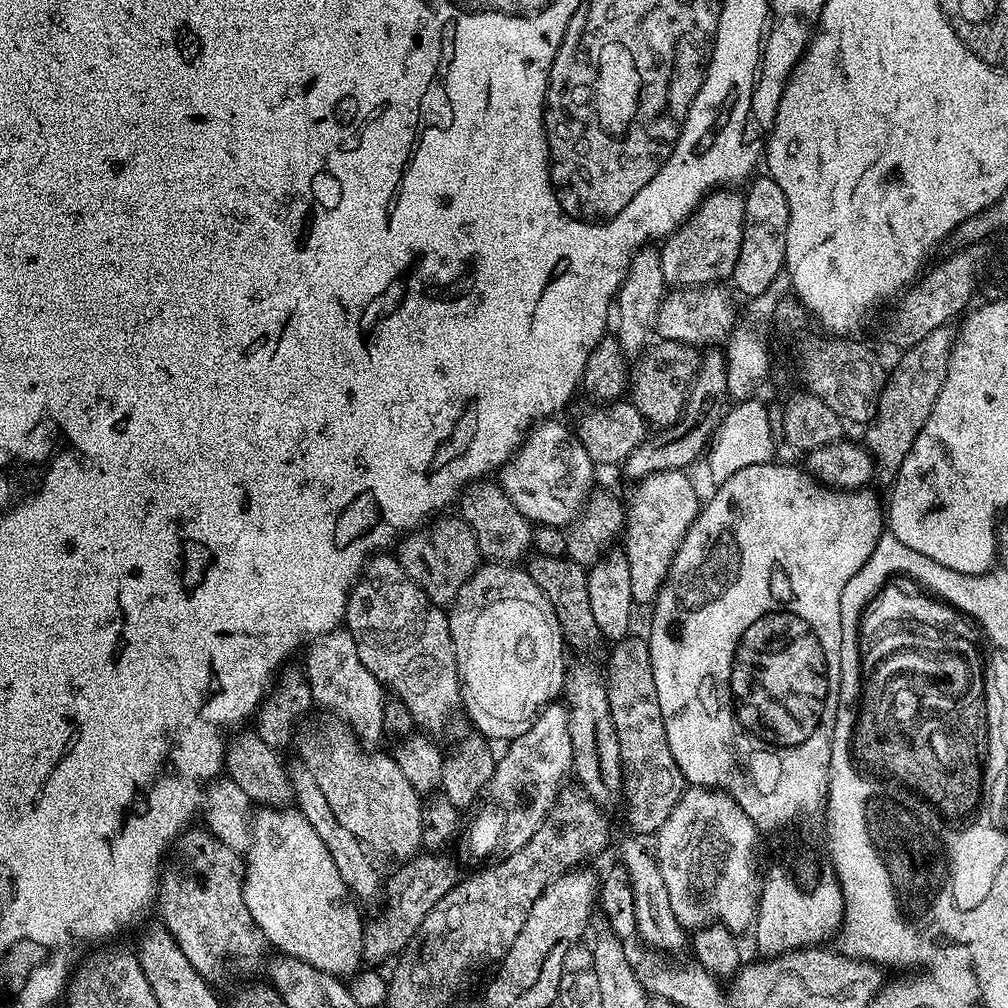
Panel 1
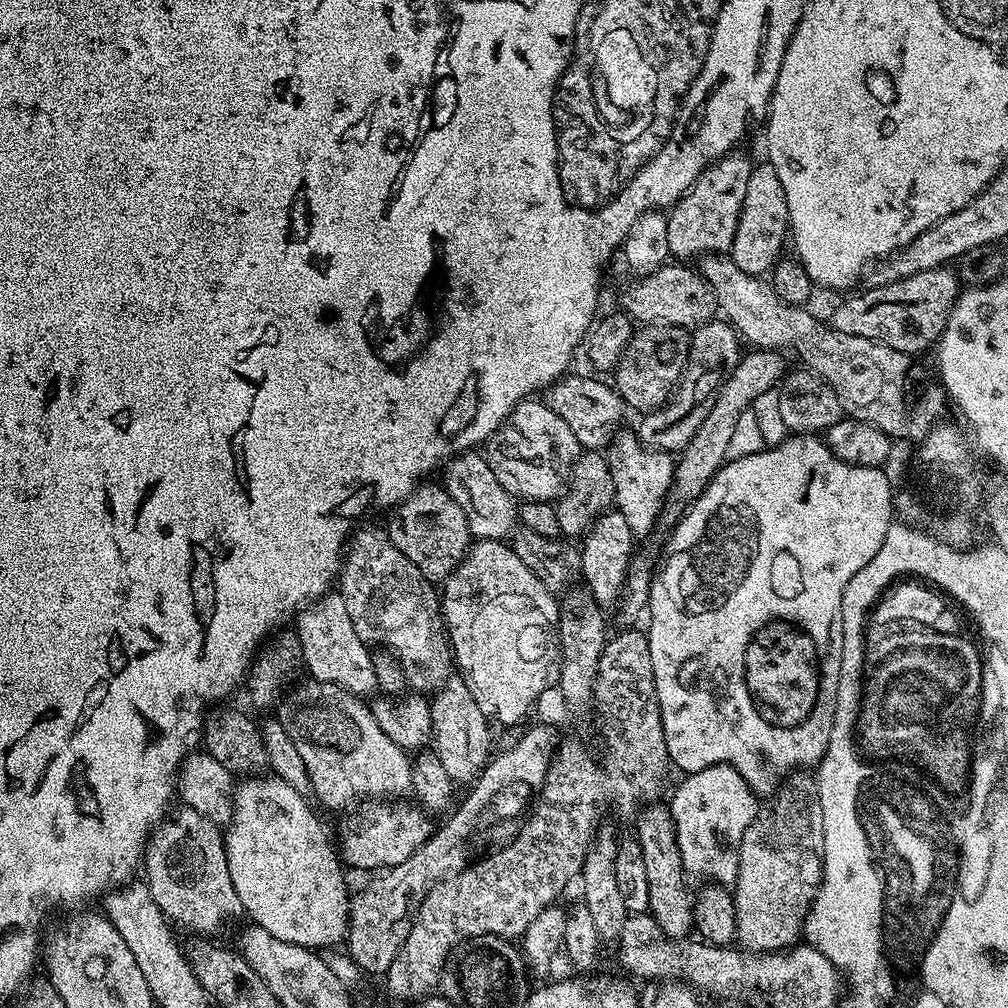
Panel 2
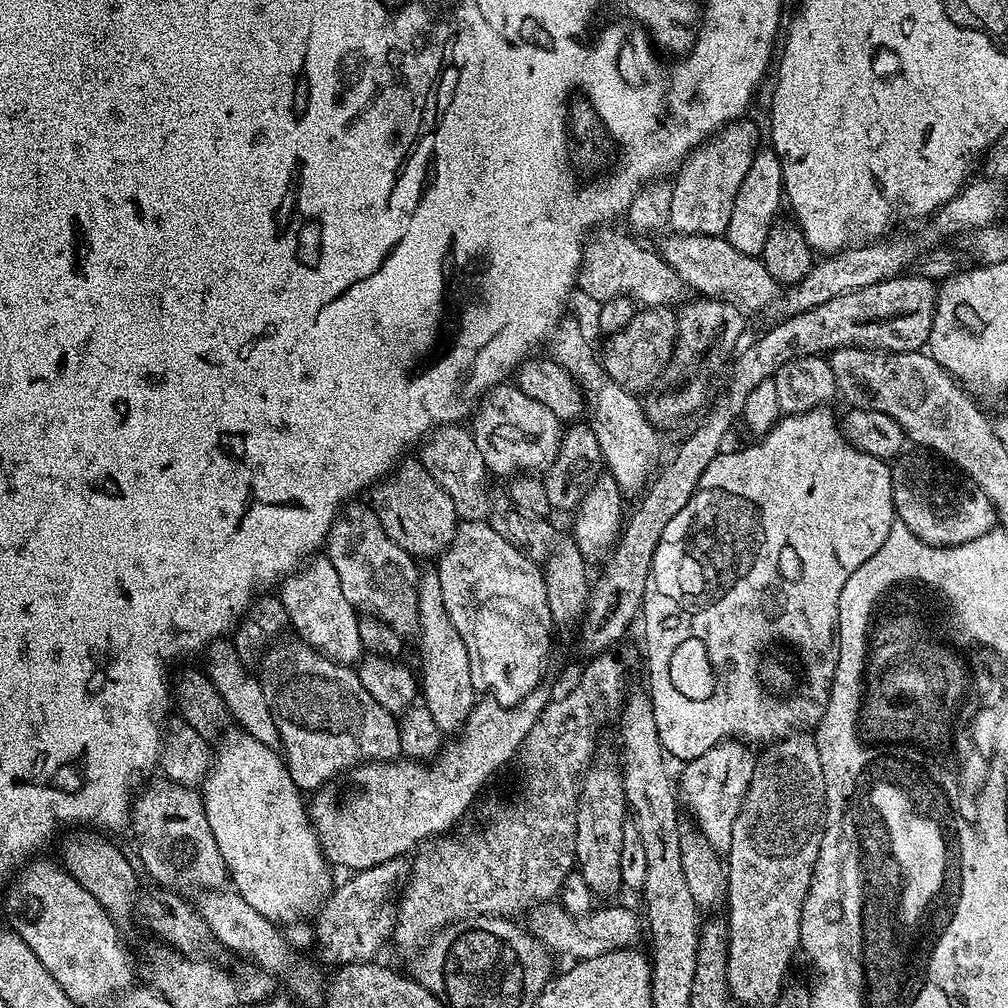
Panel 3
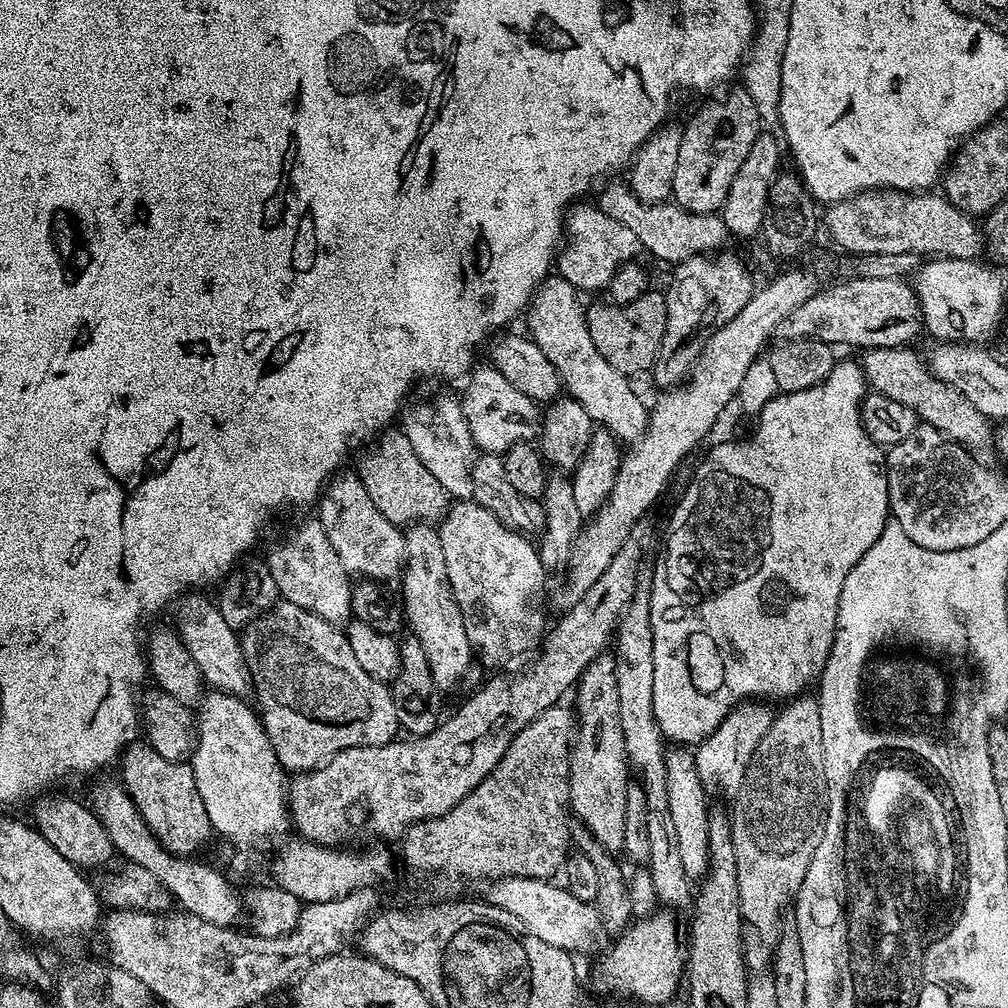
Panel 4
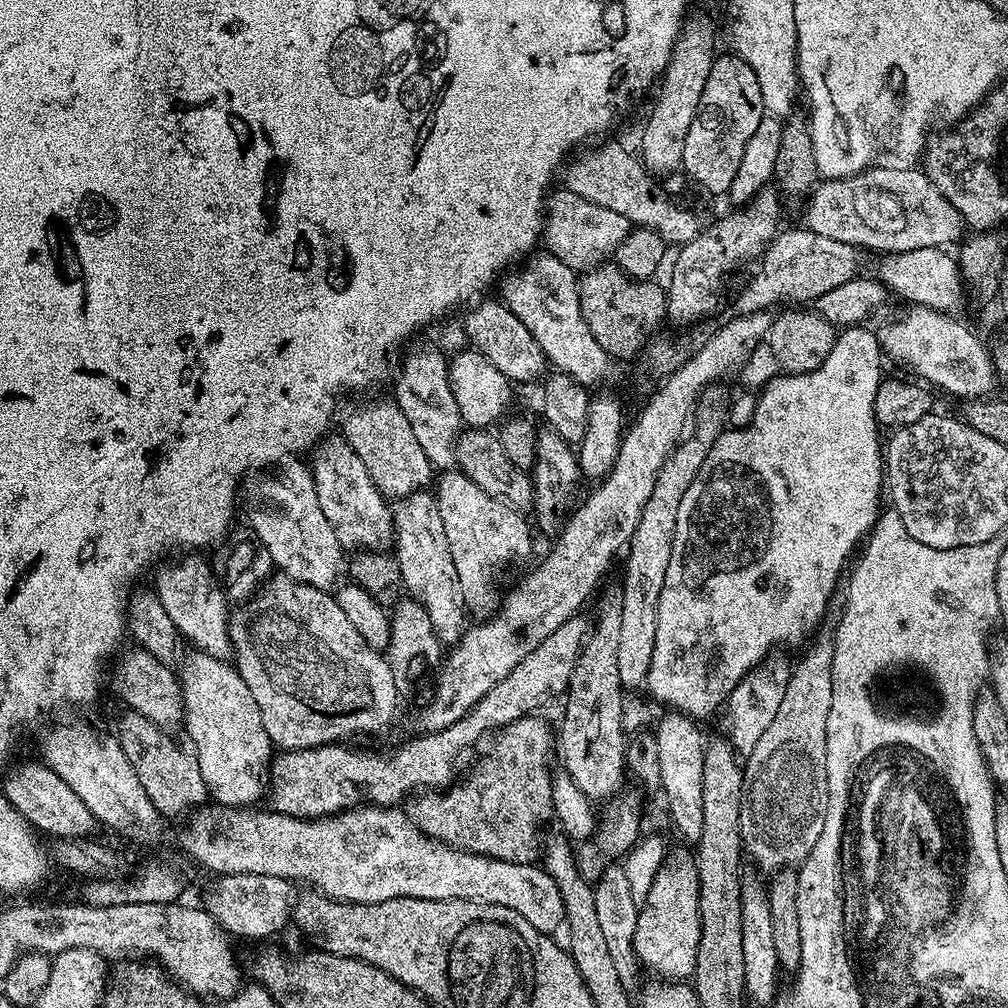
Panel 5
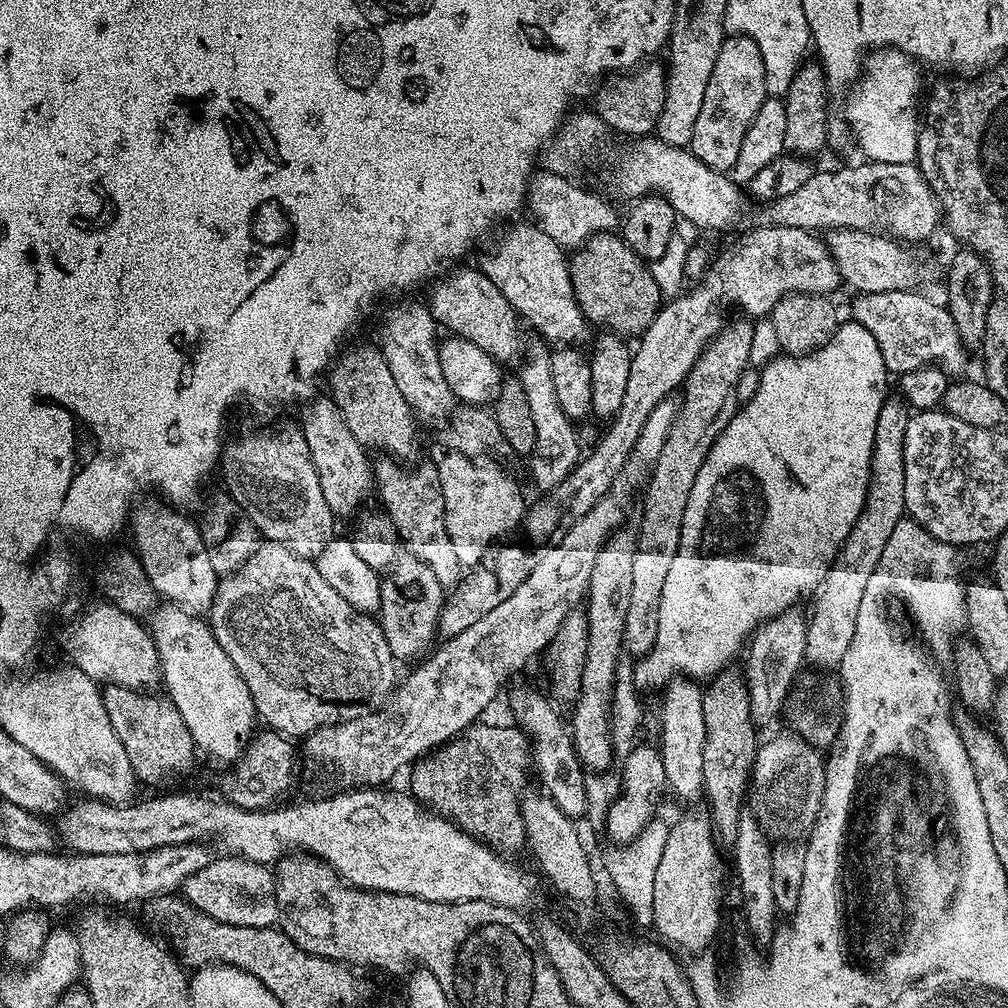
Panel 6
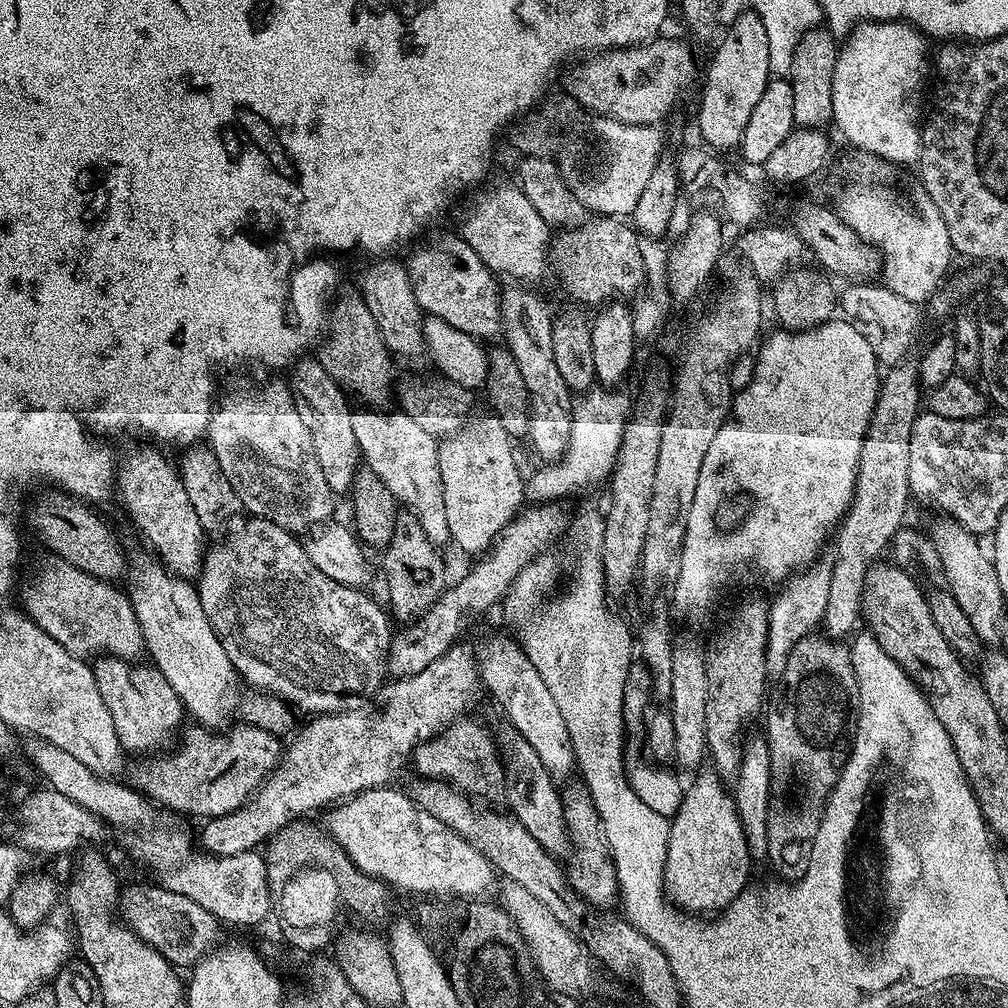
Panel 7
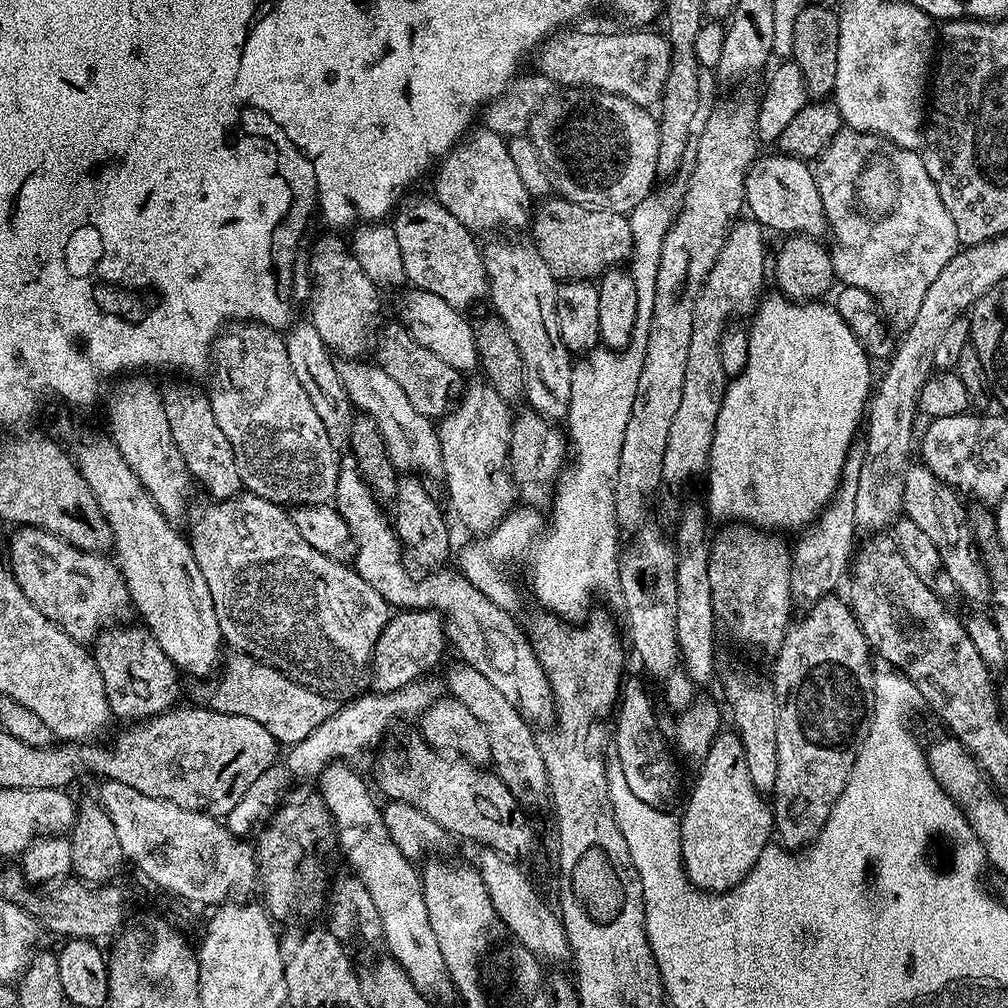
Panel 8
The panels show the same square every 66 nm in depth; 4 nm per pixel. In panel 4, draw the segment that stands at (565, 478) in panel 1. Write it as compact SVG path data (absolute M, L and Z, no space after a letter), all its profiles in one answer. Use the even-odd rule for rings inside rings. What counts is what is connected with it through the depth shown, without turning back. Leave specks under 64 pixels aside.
M481 366L473 369L466 382L466 394L460 398L477 449L489 455L501 455L518 443L533 441L542 428L542 412L537 401L515 389L497 368Z

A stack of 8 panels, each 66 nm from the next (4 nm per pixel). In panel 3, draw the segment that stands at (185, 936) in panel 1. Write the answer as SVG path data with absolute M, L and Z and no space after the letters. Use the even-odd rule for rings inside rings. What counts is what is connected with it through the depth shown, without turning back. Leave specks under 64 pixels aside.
M159 778L152 785L141 787L135 793L130 813L130 824L136 827L136 844L140 847L140 860L148 871L154 885L170 892L183 893L184 888L199 890L220 890L229 879L228 867L224 865L218 842L214 842L214 830L206 818L206 806L203 795L195 787L181 786L167 778Z

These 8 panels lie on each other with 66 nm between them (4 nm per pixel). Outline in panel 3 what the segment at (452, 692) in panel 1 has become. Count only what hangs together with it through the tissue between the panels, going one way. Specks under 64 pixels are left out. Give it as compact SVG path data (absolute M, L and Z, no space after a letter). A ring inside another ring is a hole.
M352 502L337 515L332 522L326 541L326 555L334 570L338 570L338 582L342 585L342 594L346 594L346 602L356 609L357 613L373 616L392 627L404 638L415 633L419 626L419 584L421 569L416 569L417 561L398 542L394 542L382 530L375 512L367 503Z

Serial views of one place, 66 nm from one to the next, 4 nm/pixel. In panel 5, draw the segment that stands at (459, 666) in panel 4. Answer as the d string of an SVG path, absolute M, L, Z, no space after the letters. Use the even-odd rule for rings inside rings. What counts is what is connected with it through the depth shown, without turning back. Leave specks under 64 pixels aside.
M428 492L416 493L395 501L391 509L394 555L399 562L403 585L430 615L431 625L434 626L440 642L446 646L454 646L467 629L468 615L462 584L458 579L453 555L450 554L446 528L435 497Z

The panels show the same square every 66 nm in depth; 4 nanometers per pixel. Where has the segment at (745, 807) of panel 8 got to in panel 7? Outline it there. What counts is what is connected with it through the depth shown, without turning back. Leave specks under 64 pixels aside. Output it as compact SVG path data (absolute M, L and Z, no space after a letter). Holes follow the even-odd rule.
M715 771L702 773L692 785L687 785L681 809L671 819L668 857L664 863L664 891L671 903L689 914L719 914L750 884L748 875L754 861L748 849L748 833L736 801L723 783L725 781Z

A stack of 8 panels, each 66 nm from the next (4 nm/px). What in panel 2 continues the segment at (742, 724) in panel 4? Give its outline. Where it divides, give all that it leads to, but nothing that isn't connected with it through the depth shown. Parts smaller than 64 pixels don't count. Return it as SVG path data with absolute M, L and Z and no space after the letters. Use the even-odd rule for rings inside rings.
M715 764L706 770L689 772L684 781L672 792L672 825L676 827L676 851L680 854L680 866L689 877L705 876L720 886L735 885L738 874L738 850L742 842L742 834L758 815L757 797L748 789L748 784L729 764Z

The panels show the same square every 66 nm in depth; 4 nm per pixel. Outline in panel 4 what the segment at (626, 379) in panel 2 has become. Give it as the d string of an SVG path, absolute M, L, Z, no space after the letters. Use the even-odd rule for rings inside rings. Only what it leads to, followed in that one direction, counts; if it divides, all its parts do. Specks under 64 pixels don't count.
M647 290L632 304L622 305L605 302L587 309L590 338L598 346L598 354L614 366L622 375L636 378L639 372L651 369L660 356L660 343L666 330L666 302L663 291ZM656 360L656 362L655 362ZM653 363L653 364L652 364ZM652 364L652 365L651 365Z

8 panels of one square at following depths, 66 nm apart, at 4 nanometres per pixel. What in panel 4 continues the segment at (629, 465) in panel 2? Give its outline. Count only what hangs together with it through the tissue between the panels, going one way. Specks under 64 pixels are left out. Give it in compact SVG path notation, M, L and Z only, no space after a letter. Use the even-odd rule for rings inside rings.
M559 274L549 275L540 283L526 309L527 331L542 354L554 362L567 395L582 402L586 414L590 414L592 421L602 426L603 431L631 446L648 429L649 405L636 397L633 381L614 370L614 366L598 354L598 346L594 346L594 338L590 338L586 308L580 305L580 299L581 293L570 281Z

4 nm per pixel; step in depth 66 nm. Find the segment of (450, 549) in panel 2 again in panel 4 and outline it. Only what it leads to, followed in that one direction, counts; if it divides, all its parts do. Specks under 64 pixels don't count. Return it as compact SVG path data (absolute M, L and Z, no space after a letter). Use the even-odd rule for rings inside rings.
M403 430L392 431L385 431L371 445L372 454L358 474L366 486L366 492L370 494L370 500L397 526L439 521L450 507L448 493L442 483L438 482L438 478L434 478L434 474L430 474L430 470L422 466L422 458L418 458L418 454L414 452L408 435Z

